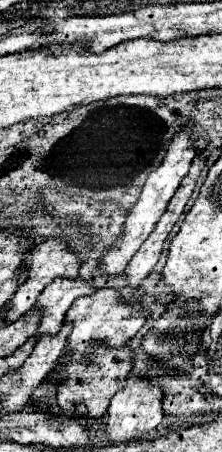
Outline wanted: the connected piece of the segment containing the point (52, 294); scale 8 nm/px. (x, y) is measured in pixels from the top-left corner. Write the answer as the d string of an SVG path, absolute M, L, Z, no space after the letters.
M54 278L34 306L34 310L42 312L42 322L34 336L40 338L42 334L56 334L62 328L66 310L72 306L72 302L82 294L90 294L92 290L94 286L82 278Z

